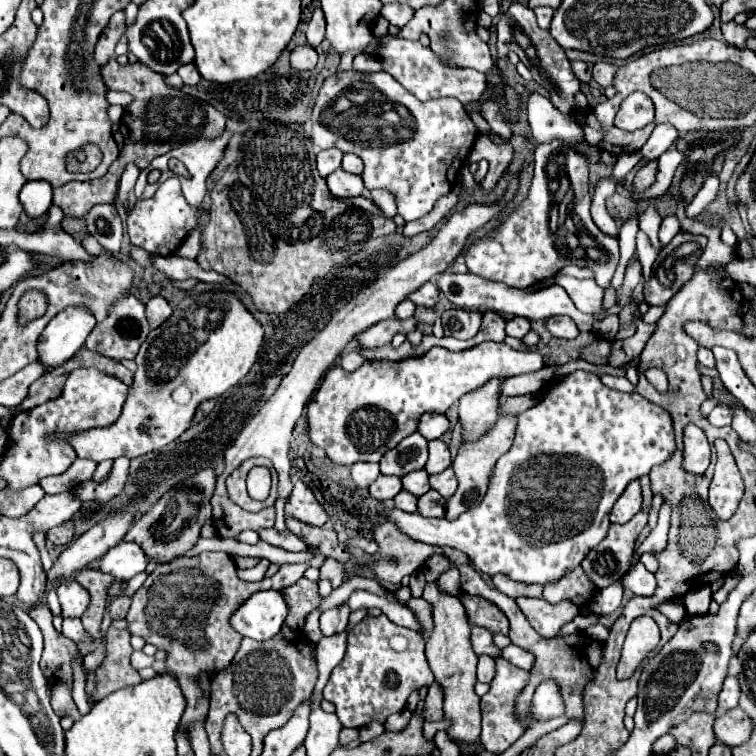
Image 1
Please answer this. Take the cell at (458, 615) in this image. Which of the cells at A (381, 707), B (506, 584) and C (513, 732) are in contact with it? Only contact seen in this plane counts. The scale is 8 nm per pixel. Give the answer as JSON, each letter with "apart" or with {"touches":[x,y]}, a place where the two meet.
{"A":{"touches":[427,660]},"B":"apart","C":{"touches":[480,717]}}

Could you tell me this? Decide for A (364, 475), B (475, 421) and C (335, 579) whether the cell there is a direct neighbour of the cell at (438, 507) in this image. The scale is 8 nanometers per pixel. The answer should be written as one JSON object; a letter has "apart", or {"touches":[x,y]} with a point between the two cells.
{"A":"apart","B":"apart","C":"apart"}

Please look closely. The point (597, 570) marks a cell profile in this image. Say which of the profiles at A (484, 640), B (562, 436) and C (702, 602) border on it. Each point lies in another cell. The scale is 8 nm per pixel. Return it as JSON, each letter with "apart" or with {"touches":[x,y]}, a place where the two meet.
{"A":"apart","B":{"touches":[596,545]},"C":"apart"}

